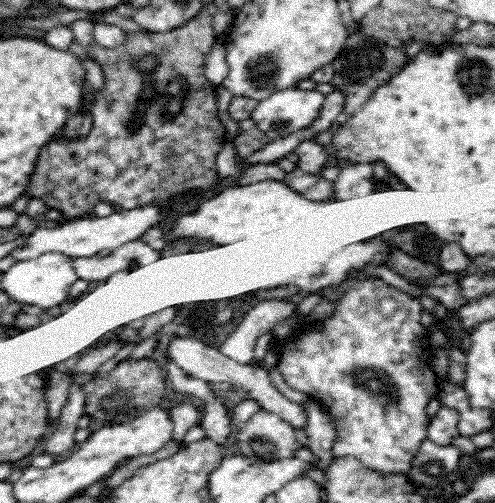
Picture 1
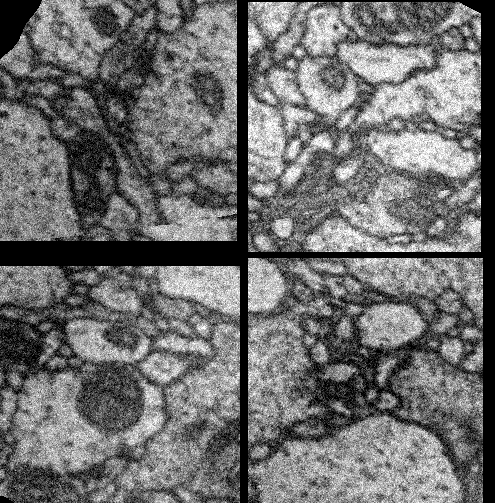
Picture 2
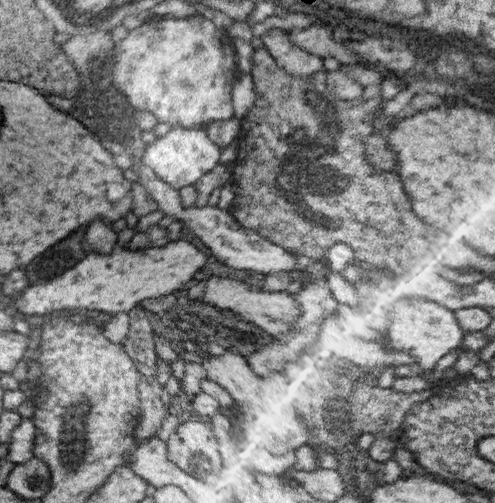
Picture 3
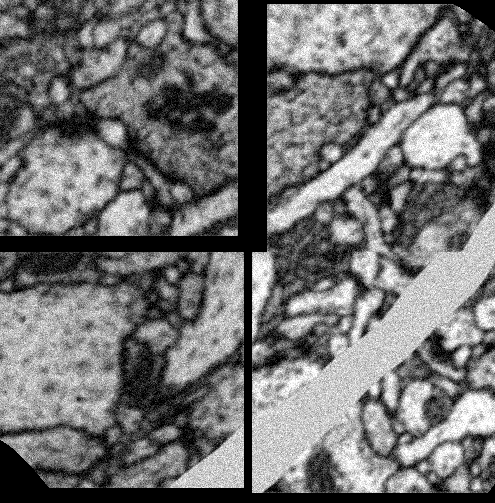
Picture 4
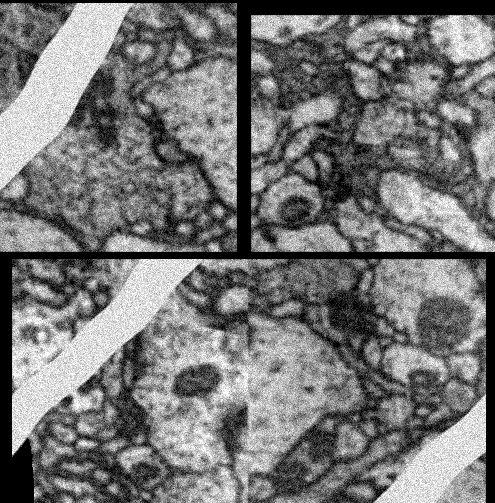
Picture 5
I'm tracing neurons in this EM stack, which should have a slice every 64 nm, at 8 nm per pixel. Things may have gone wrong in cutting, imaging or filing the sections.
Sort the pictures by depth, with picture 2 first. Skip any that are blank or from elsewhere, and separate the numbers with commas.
2, 5, 1, 4, 3

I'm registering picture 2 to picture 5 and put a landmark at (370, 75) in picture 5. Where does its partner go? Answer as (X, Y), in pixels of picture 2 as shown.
(335, 246)

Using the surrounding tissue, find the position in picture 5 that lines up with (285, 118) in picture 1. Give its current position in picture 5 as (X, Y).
(419, 374)

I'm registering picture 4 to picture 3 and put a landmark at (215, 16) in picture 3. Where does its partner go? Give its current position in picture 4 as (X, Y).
(44, 131)

